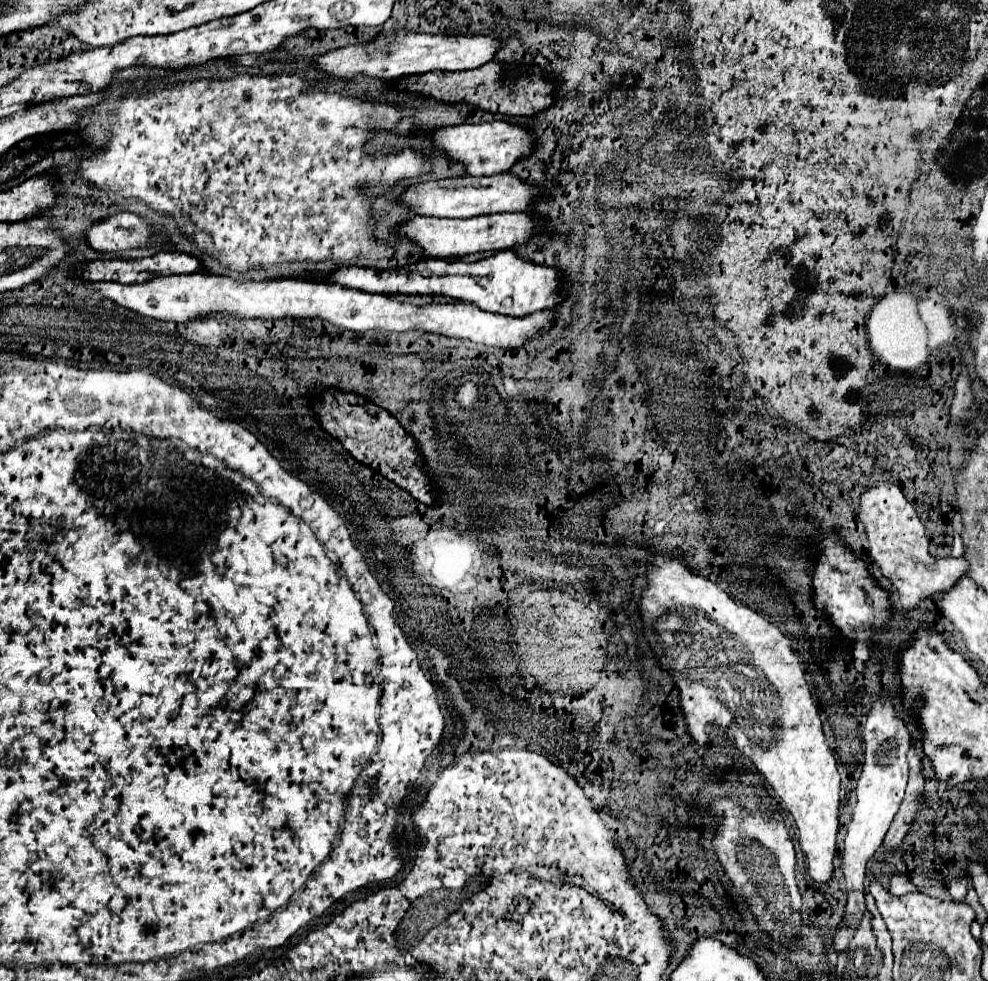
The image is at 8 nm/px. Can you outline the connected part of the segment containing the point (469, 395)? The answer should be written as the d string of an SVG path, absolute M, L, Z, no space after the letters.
M467 381L465 385L459 387L457 401L461 403L461 407L471 407L477 401L477 387L475 387L473 381Z

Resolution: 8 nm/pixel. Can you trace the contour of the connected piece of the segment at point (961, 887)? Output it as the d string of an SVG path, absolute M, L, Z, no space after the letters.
M965 877L953 879L951 885L949 885L949 893L951 893L953 903L965 903L965 895L967 895L967 879L965 879Z

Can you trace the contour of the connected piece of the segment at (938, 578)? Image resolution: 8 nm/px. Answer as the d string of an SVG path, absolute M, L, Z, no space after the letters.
M879 481L873 487L865 489L861 495L859 517L867 531L869 555L879 565L881 575L891 579L895 585L903 613L917 609L925 597L949 591L957 579L969 573L969 563L965 563L964 557L934 558L929 555L929 539L925 537L925 527L919 521L913 505L905 499L899 485Z

